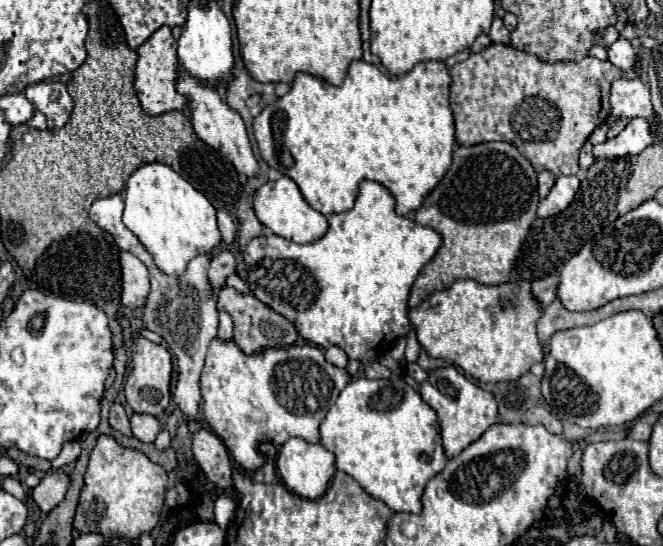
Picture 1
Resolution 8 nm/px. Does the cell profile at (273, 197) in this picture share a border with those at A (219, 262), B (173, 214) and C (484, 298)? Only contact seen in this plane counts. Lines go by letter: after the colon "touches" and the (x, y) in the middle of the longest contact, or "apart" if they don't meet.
A: apart
B: apart
C: apart

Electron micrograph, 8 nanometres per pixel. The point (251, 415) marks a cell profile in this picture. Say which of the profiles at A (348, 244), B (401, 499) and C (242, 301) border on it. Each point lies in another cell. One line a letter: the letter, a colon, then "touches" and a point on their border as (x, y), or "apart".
A: touches (313, 343)
B: touches (328, 409)
C: touches (261, 349)

